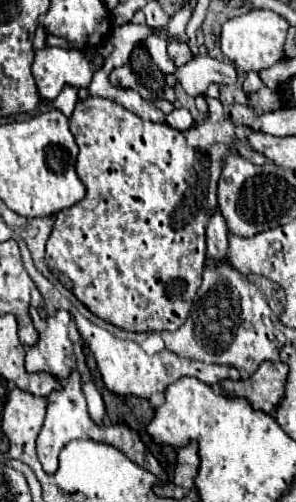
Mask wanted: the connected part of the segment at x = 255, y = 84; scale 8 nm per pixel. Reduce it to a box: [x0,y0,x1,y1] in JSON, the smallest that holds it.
[243,72,265,94]

